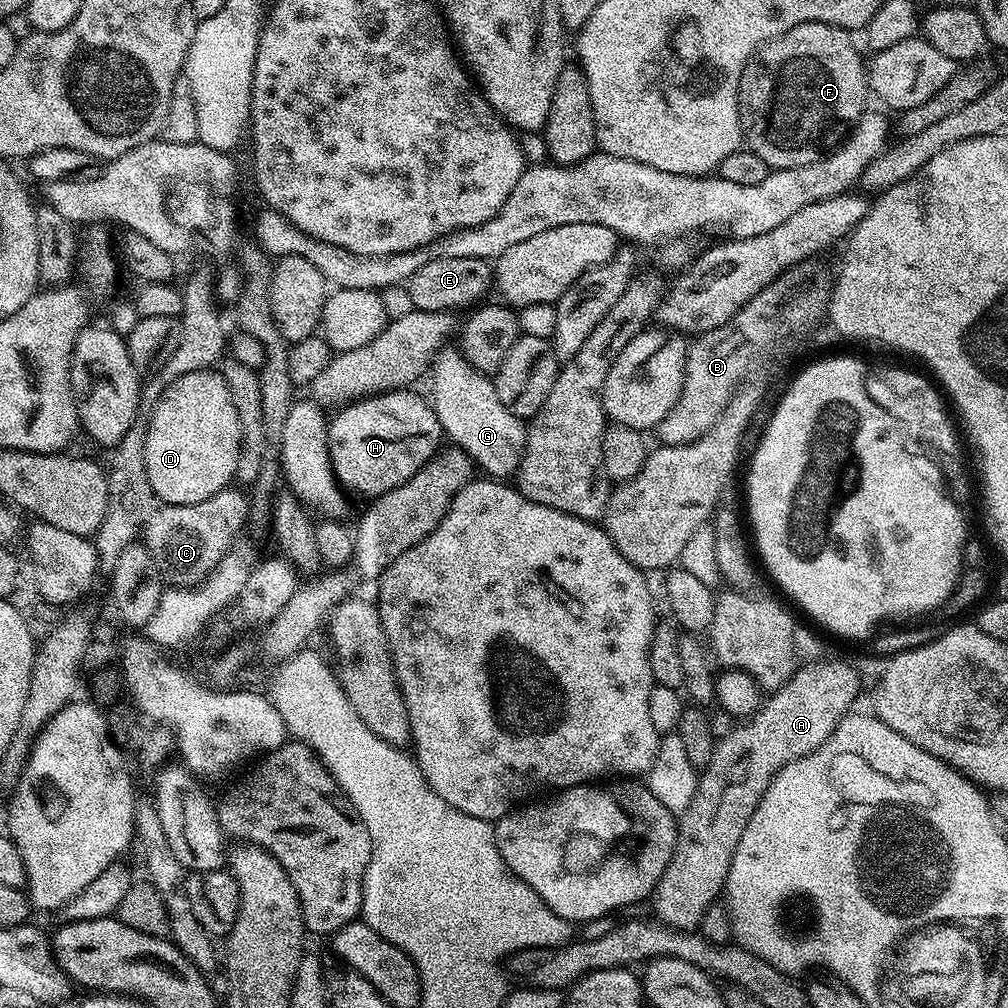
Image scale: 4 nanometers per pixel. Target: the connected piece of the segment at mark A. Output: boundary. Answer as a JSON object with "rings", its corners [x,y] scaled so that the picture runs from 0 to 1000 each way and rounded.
{"rings":[[[821,654],[795,658],[789,669],[754,698],[749,709],[735,717],[738,718],[735,722],[734,719],[727,721],[724,728],[711,733],[704,756],[693,767],[685,798],[679,806],[674,807],[669,847],[651,877],[649,909],[656,917],[680,923],[693,922],[702,900],[711,896],[713,889],[710,888],[719,884],[728,843],[732,843],[736,826],[740,824],[744,812],[748,812],[748,804],[752,804],[752,796],[756,796],[756,788],[760,788],[764,776],[775,764],[784,760],[784,756],[814,742],[834,712],[842,709],[846,701],[844,698],[855,684],[854,673],[844,658],[841,660],[837,655]]]}

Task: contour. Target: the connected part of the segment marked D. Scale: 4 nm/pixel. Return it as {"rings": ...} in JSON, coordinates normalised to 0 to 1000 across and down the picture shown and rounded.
{"rings":[[[217,368],[181,371],[157,395],[145,422],[145,470],[156,497],[164,500],[191,500],[200,498],[231,479],[238,445],[236,407],[228,395],[228,387]]]}

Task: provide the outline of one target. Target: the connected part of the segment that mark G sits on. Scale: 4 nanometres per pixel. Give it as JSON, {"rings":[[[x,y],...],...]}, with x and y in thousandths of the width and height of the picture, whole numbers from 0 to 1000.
{"rings":[[[452,343],[437,346],[429,359],[428,403],[433,408],[437,428],[458,445],[477,469],[488,474],[504,474],[516,463],[524,427],[517,414],[506,411],[494,395],[492,378],[483,369],[474,368]]]}

